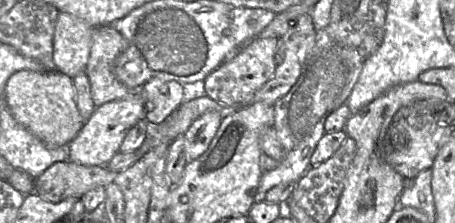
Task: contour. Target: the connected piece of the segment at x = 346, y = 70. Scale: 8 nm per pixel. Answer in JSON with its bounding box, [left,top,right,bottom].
[257,29,365,201]

